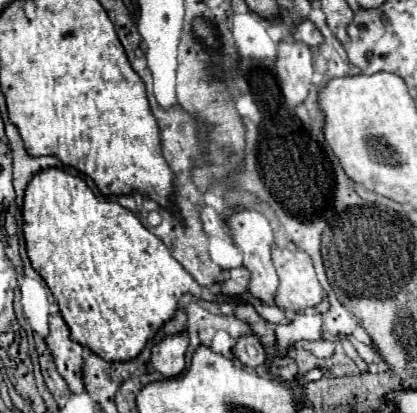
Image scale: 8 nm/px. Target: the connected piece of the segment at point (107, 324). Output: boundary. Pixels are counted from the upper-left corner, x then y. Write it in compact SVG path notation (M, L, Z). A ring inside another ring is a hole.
M46 169L34 175L30 185L26 187L22 215L28 257L32 261L32 267L40 273L40 277L46 281L52 295L56 297L60 313L70 327L70 337L106 361L134 359L156 335L156 331L174 317L178 309L178 299L184 293L202 295L202 299L206 301L230 305L250 301L266 321L288 325L288 315L276 305L262 305L252 295L238 295L236 299L232 299L212 295L208 289L202 289L192 279L192 275L186 273L186 269L170 255L168 247L156 235L152 235L132 211L120 207L118 203L98 199L94 191L86 185L86 181L78 175L70 175L62 169Z

